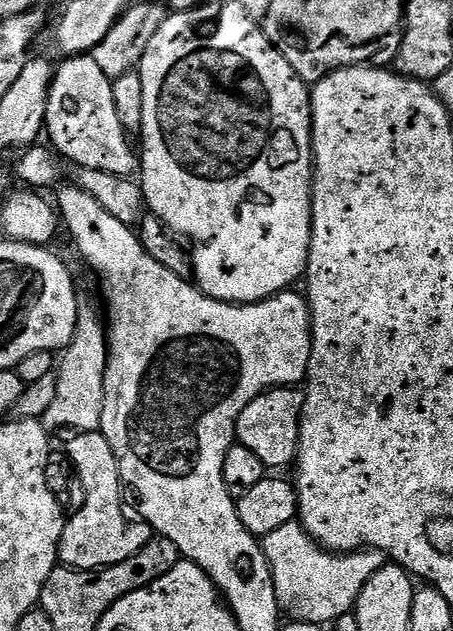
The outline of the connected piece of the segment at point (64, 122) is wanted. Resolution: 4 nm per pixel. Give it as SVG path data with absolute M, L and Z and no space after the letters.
M80 54L67 56L64 64L54 69L51 78L51 89L47 95L47 123L45 125L45 136L50 147L64 161L72 160L79 168L89 170L105 170L109 174L118 176L134 177L140 167L141 160L137 155L137 148L131 145L132 137L127 127L117 118L117 106L113 102L113 82L97 66L94 55Z

